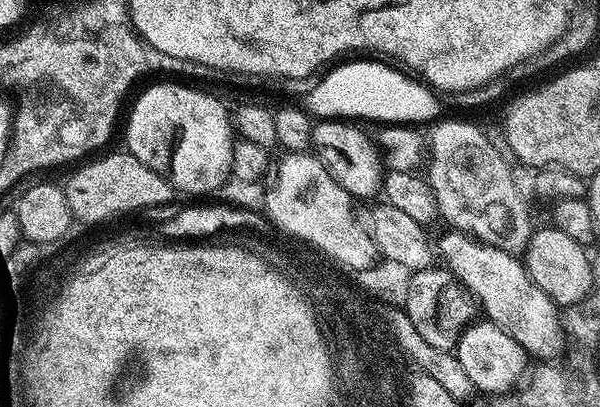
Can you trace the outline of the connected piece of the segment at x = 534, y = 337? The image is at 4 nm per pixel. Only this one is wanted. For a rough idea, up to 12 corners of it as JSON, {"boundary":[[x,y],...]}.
{"boundary":[[441,238],[452,277],[529,356],[562,337],[557,303],[514,255]]}

